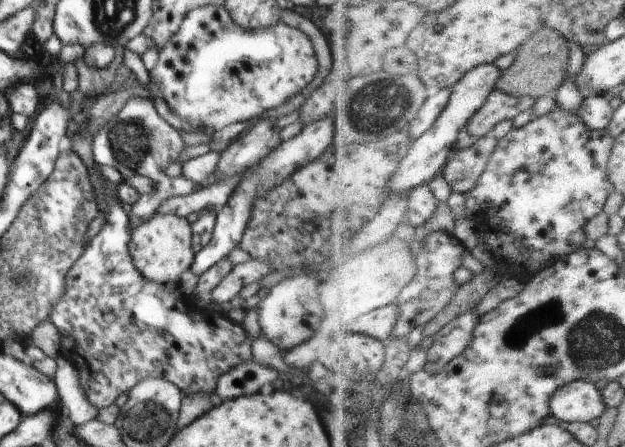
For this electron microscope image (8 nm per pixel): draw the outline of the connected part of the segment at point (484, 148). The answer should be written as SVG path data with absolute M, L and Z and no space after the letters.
M490 133L485 138L480 138L471 148L455 153L442 171L442 176L452 191L468 196L478 187L479 179L482 179L489 168L490 160L500 142L501 140Z

